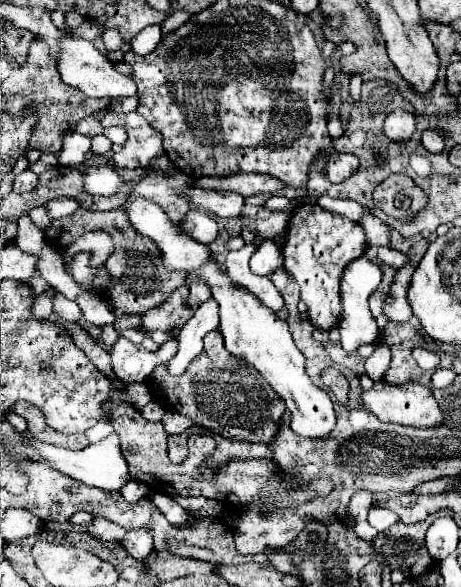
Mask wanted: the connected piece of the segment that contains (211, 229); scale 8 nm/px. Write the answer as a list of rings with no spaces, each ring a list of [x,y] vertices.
[[[188,211],[182,219],[182,229],[186,231],[186,235],[202,245],[210,245],[218,237],[216,221],[204,211]]]

